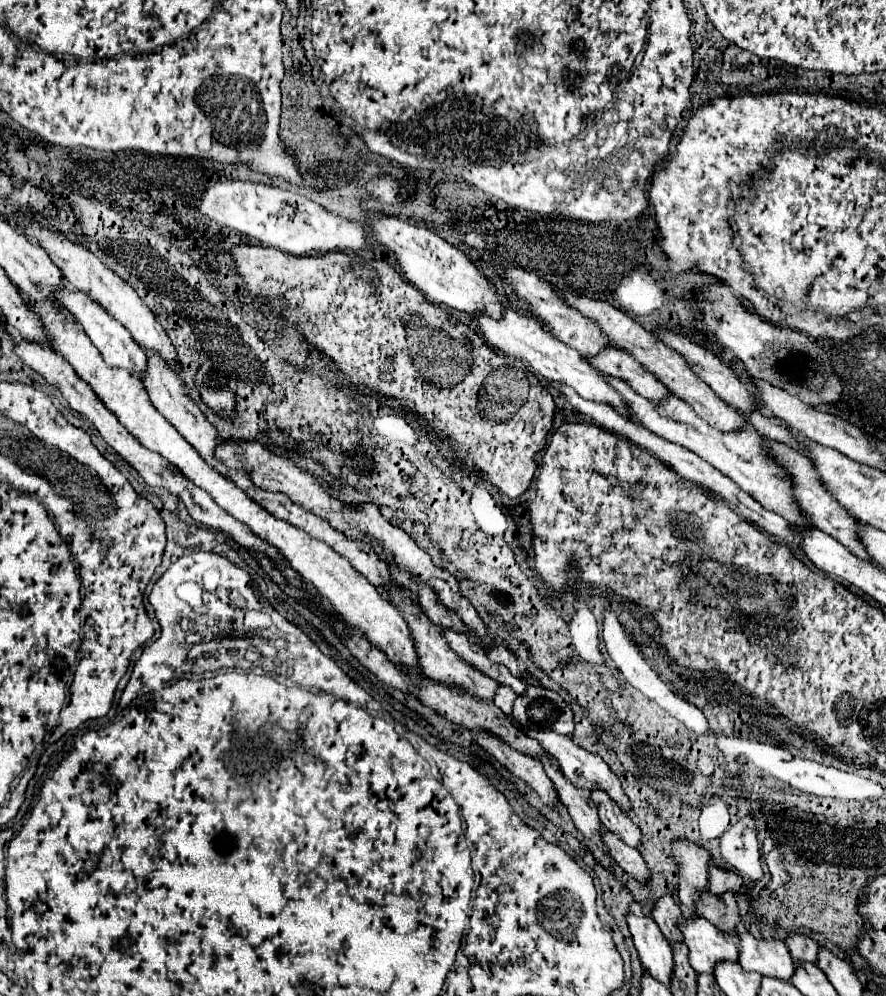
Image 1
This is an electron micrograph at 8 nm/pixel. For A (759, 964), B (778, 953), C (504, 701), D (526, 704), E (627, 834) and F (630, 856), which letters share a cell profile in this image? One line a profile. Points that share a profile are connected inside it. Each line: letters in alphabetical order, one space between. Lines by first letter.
A B
C
D
E
F

